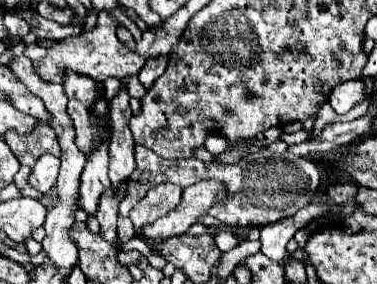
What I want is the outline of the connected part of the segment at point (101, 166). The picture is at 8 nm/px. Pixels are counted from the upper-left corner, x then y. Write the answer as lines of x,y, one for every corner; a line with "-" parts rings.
101,144
95,154
87,156
87,166
81,174
79,186
79,208
87,212
87,216
97,214
101,194
111,186
107,178
107,164
109,164
109,150
107,144

